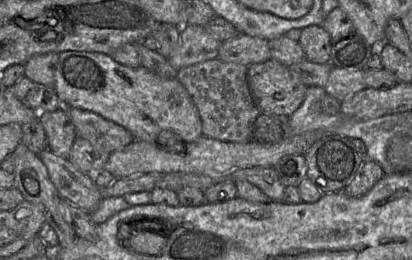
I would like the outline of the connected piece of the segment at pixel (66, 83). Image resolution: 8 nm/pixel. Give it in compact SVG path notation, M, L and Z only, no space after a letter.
M99 52L59 53L54 90L63 105L94 112L127 129L135 140L156 143L163 130L170 130L186 143L203 136L198 109L177 78L161 78L147 68L127 67Z

